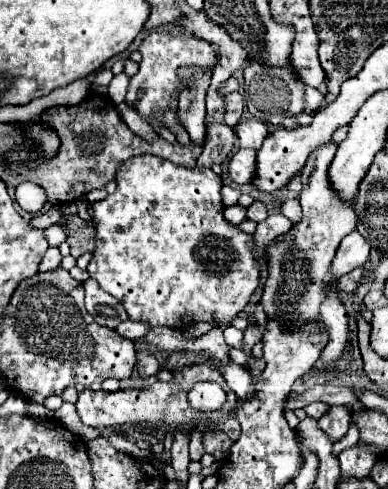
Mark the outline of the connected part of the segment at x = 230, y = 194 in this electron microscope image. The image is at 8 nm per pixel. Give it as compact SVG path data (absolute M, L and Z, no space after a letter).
M225 185L225 187L223 187L223 191L221 191L223 205L225 205L225 207L237 205L237 201L239 201L239 195L241 195L241 191L239 191L237 187L229 187L229 185Z

